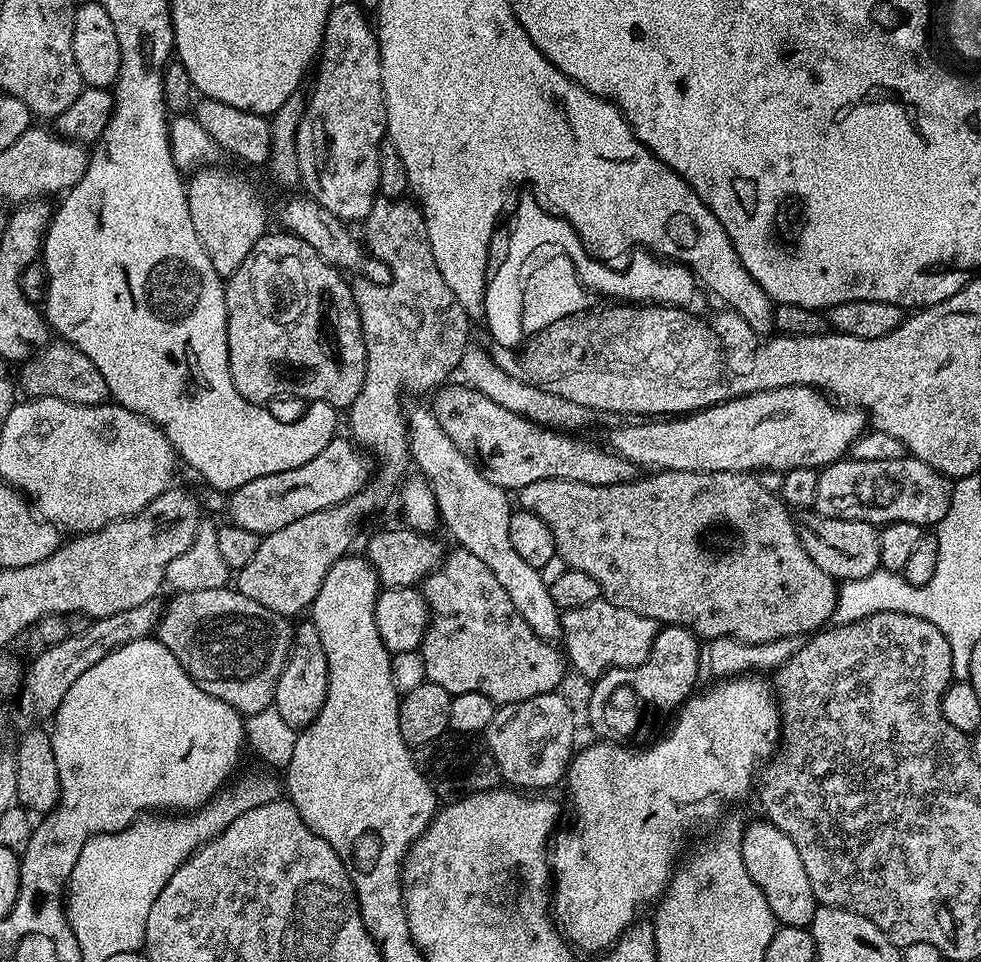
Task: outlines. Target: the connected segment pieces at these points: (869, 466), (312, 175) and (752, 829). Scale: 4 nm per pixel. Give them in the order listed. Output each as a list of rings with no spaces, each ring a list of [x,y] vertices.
[[[905,455],[902,458],[890,458],[890,462],[862,462],[851,458],[841,458],[820,472],[818,478],[818,498],[815,511],[830,518],[861,520],[877,526],[894,522],[914,522],[921,526],[935,526],[946,514],[950,495],[949,477],[934,471],[926,462]]]
[[[333,3],[326,18],[324,41],[320,43],[320,55],[314,68],[316,81],[312,84],[312,93],[307,93],[304,113],[300,115],[296,131],[296,157],[303,191],[345,222],[363,222],[376,204],[380,190],[380,146],[386,140],[380,42],[369,17],[367,20],[364,16],[367,16],[365,9],[359,3]]]
[[[767,822],[752,824],[743,829],[740,838],[742,862],[746,862],[746,871],[750,878],[766,894],[766,902],[770,902],[770,910],[781,925],[789,924],[799,928],[811,925],[818,907],[814,894],[810,890],[810,878],[806,878],[806,870],[802,866],[802,858],[798,858],[798,850],[782,830]]]

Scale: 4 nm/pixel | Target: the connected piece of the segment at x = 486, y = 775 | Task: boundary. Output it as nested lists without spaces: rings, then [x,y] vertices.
[[[445,734],[415,749],[416,765],[440,798],[459,798],[485,792],[501,783],[500,771],[487,747],[468,734]]]

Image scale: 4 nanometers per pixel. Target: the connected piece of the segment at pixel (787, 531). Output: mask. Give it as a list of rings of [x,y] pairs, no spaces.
[[[656,470],[651,474],[641,475],[635,480],[614,486],[586,486],[582,482],[566,482],[565,480],[543,480],[530,482],[530,486],[522,486],[518,490],[519,507],[525,512],[536,512],[546,526],[550,526],[550,534],[554,534],[557,557],[567,567],[582,570],[594,578],[600,587],[600,595],[614,606],[622,606],[622,610],[634,610],[634,614],[642,614],[656,621],[660,626],[689,628],[697,638],[705,641],[729,636],[747,644],[761,644],[781,638],[791,637],[791,632],[804,632],[807,628],[815,629],[823,625],[824,619],[833,615],[836,607],[837,581],[827,576],[806,554],[802,542],[796,533],[796,522],[787,504],[764,484],[756,481],[751,472],[669,472]]]

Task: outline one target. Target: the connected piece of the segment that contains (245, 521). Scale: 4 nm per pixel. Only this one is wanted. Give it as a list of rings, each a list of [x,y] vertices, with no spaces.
[[[333,438],[310,462],[294,466],[294,470],[282,470],[282,474],[266,474],[266,478],[254,478],[246,486],[238,486],[227,497],[226,516],[242,530],[254,530],[254,534],[266,537],[271,532],[306,518],[306,514],[325,512],[327,508],[346,502],[356,492],[362,491],[370,479],[369,457],[351,439]]]

